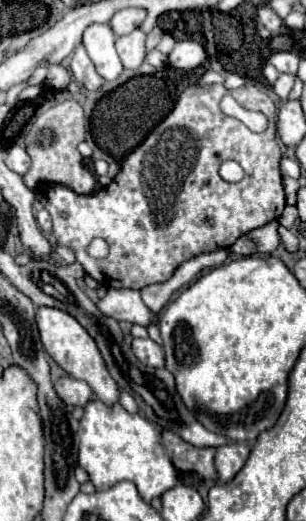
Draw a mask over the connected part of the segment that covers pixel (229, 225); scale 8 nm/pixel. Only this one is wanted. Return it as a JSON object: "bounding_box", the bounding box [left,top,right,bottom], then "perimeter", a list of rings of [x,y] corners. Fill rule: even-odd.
{"bounding_box":[45,81,285,289],"perimeter":[[[247,81],[237,91],[227,91],[223,85],[191,85],[187,87],[171,115],[161,121],[153,133],[121,163],[119,175],[95,195],[77,195],[63,185],[51,185],[47,189],[45,209],[53,217],[53,237],[57,245],[69,247],[85,273],[93,277],[99,285],[107,287],[127,287],[143,289],[153,283],[167,281],[175,269],[203,253],[213,249],[231,247],[237,237],[257,229],[269,221],[281,217],[285,209],[285,193],[281,183],[281,147],[277,141],[277,107],[267,93],[257,89]],[[231,93],[237,103],[251,111],[261,111],[269,119],[269,129],[263,133],[249,131],[239,119],[229,117],[221,111],[219,103],[223,95]],[[227,159],[237,161],[245,177],[239,183],[225,183],[219,177],[219,165]],[[93,239],[105,239],[109,245],[109,255],[105,259],[93,259],[87,253],[87,247]]]}

